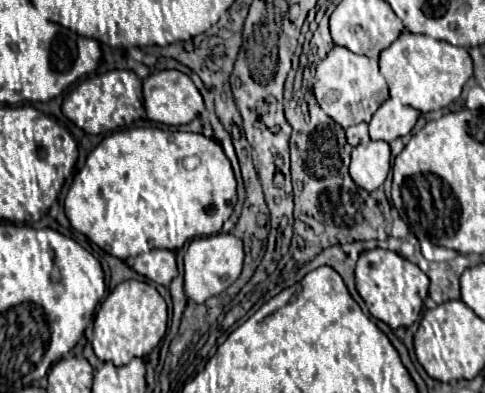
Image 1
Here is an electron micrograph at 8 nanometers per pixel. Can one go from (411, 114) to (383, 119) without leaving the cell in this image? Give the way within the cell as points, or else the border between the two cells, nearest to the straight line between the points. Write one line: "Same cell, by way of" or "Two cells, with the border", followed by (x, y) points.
Same cell, by way of (398, 118)

